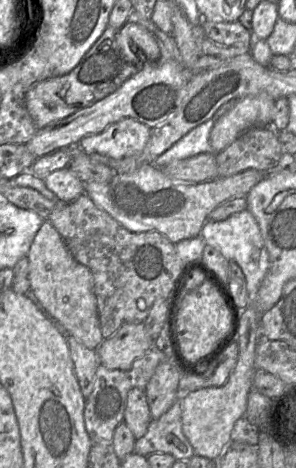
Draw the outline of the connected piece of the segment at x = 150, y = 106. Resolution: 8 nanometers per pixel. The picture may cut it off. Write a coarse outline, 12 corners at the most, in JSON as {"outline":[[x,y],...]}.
{"outline":[[144,67],[105,98],[38,129],[35,159],[132,118],[154,128],[177,109],[189,72]]}

